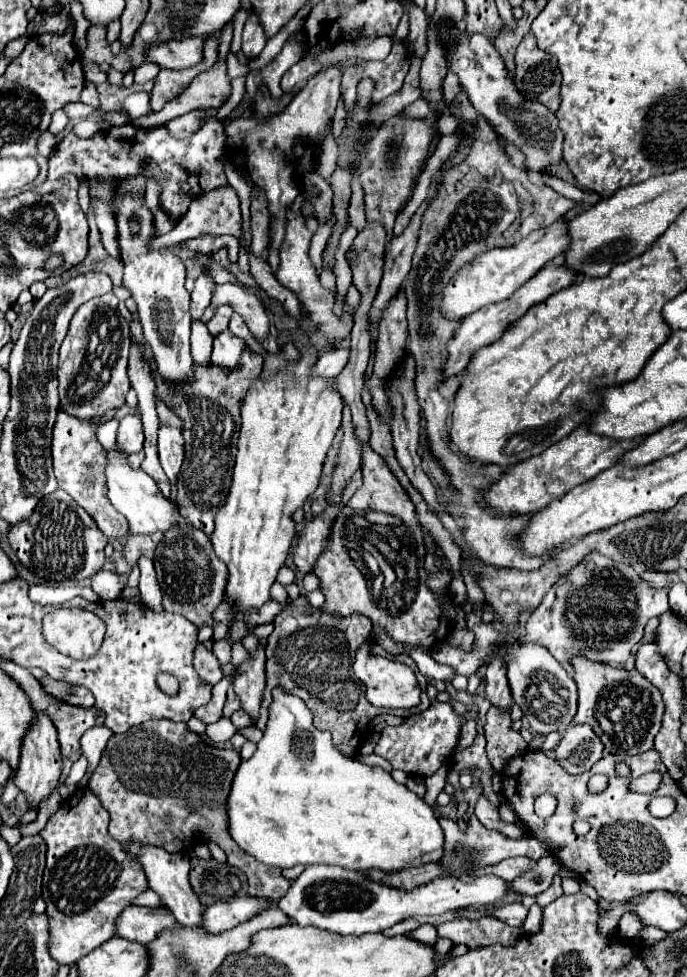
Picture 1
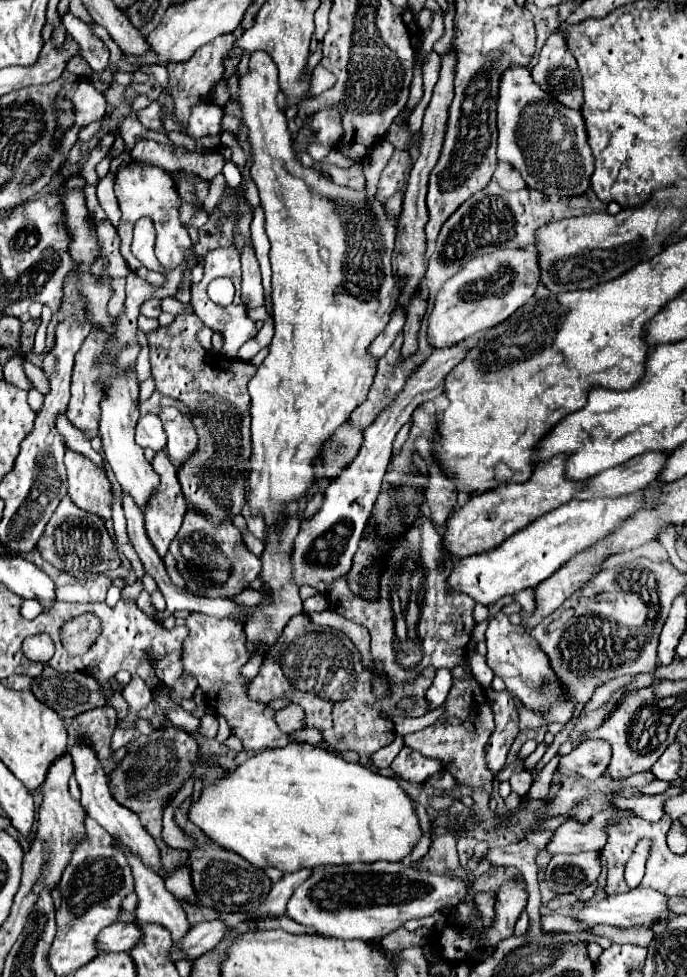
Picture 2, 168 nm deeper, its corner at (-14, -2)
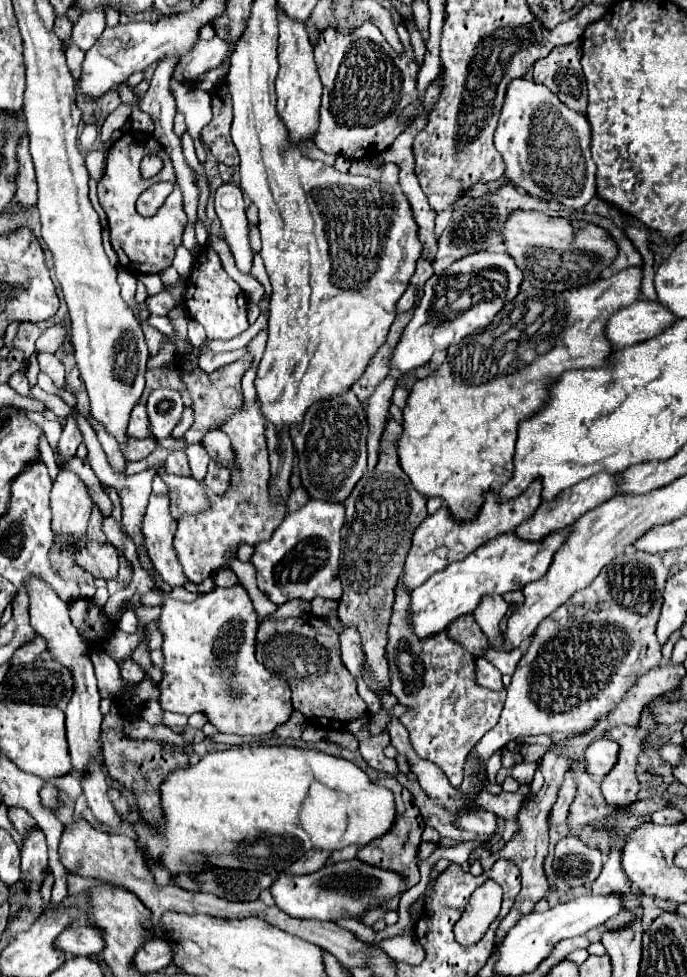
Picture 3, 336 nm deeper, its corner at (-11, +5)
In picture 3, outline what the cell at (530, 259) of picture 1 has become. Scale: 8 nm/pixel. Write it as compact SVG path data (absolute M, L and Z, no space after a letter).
M476 252L456 260L444 270L444 274L434 274L426 282L424 296L418 300L410 324L404 328L400 342L390 356L390 370L400 370L402 374L416 370L428 364L436 350L446 350L476 328L488 326L492 316L496 316L496 312L500 312L500 308L518 294L522 278L524 276L516 268L514 260L504 252Z

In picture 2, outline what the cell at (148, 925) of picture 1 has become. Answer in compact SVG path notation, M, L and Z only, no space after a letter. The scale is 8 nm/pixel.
M113 923L99 935L99 951L131 951L143 939L137 923Z

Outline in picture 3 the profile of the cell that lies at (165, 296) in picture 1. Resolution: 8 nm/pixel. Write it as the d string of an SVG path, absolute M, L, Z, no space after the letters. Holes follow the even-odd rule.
M124 132L108 148L104 176L98 182L98 200L100 200L100 206L106 212L106 218L108 218L112 248L118 254L120 266L124 270L134 272L134 274L148 274L148 272L162 272L164 268L168 268L168 264L174 258L174 250L182 244L182 232L184 232L184 226L186 226L188 218L186 218L186 212L184 212L180 186L176 184L176 174L174 174L174 168L172 168L172 160L164 152L162 144L152 134ZM148 154L160 156L164 160L164 168L154 178L144 180L142 174L140 174L140 162ZM162 180L172 182L174 192L166 198L164 206L154 216L150 216L150 218L140 216L136 212L138 196L142 194L142 190L146 190L148 186L152 186L156 182L162 182ZM168 258L170 258L170 262L168 262ZM144 260L148 262L146 268L144 268Z

